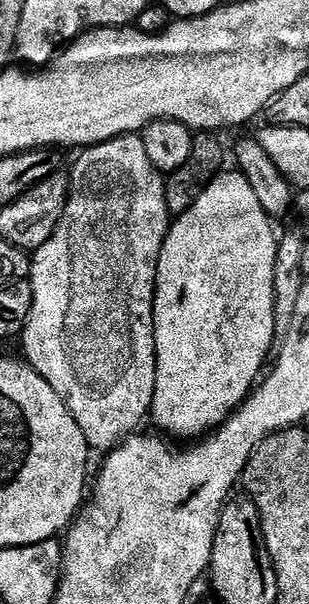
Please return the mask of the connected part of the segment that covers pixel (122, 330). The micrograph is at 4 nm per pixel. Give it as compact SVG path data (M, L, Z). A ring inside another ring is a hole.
M138 134L121 135L117 139L110 139L99 143L95 147L88 147L82 152L83 155L75 163L69 178L69 194L61 208L63 216L59 219L59 228L44 241L38 244L39 252L31 255L31 274L29 282L33 289L33 305L29 309L27 323L23 327L21 342L26 362L32 369L49 385L53 385L53 393L65 401L69 413L81 425L81 433L85 433L85 441L92 452L106 453L112 448L119 446L123 440L136 434L143 422L148 422L151 406L153 405L153 393L157 389L157 349L155 348L155 282L157 281L157 261L161 257L161 245L165 241L167 231L170 229L173 216L167 208L165 201L165 189L167 184L164 176L149 161L145 153L145 145Z

